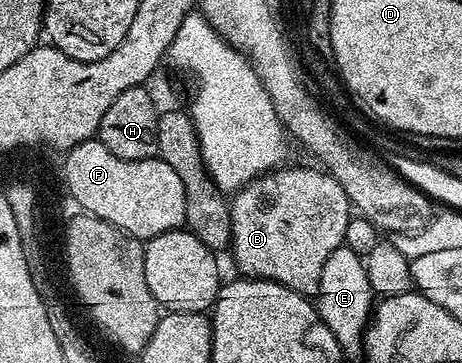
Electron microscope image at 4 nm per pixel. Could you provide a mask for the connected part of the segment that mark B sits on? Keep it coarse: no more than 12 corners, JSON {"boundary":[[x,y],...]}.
{"boundary":[[291,165],[234,191],[242,277],[319,293],[353,207]]}

